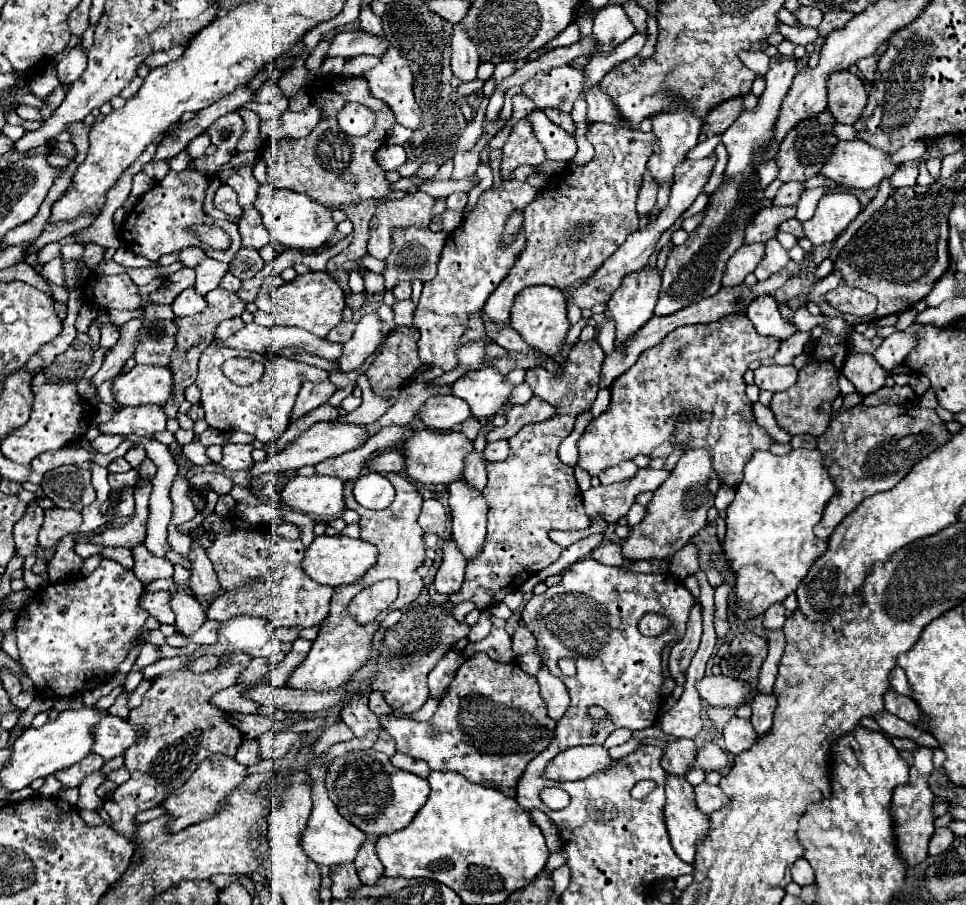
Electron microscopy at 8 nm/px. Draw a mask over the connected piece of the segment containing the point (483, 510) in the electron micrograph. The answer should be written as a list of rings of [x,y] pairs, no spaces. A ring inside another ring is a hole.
[[[464,477],[448,483],[448,503],[452,513],[452,537],[466,561],[478,555],[486,537],[488,503],[480,491],[470,487]]]

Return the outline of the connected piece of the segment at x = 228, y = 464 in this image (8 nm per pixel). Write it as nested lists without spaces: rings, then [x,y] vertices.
[[[224,445],[220,465],[228,471],[250,469],[252,467],[252,445]]]

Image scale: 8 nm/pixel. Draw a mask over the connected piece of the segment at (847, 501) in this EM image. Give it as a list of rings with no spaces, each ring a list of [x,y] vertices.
[[[856,405],[842,411],[830,421],[828,431],[818,437],[818,451],[822,453],[824,467],[836,485],[836,493],[828,501],[822,521],[814,527],[814,535],[828,541],[836,525],[866,497],[874,495],[876,491],[890,491],[900,479],[906,477],[916,461],[936,451],[948,439],[950,433],[946,431],[944,421],[932,409]]]

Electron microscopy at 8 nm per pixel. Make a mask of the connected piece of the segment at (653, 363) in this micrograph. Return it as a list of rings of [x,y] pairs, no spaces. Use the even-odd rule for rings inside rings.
[[[728,315],[710,325],[686,325],[666,335],[656,347],[644,351],[636,365],[620,375],[610,389],[612,399],[608,409],[592,419],[578,439],[578,467],[596,477],[608,467],[622,461],[634,459],[638,453],[652,459],[666,459],[674,447],[686,449],[706,449],[712,459],[712,469],[722,483],[736,487],[742,481],[742,469],[750,461],[754,449],[770,449],[766,429],[758,427],[752,415],[752,403],[746,397],[744,373],[748,365],[756,359],[774,357],[780,341],[774,337],[764,337],[756,333],[754,325],[746,315]]]

